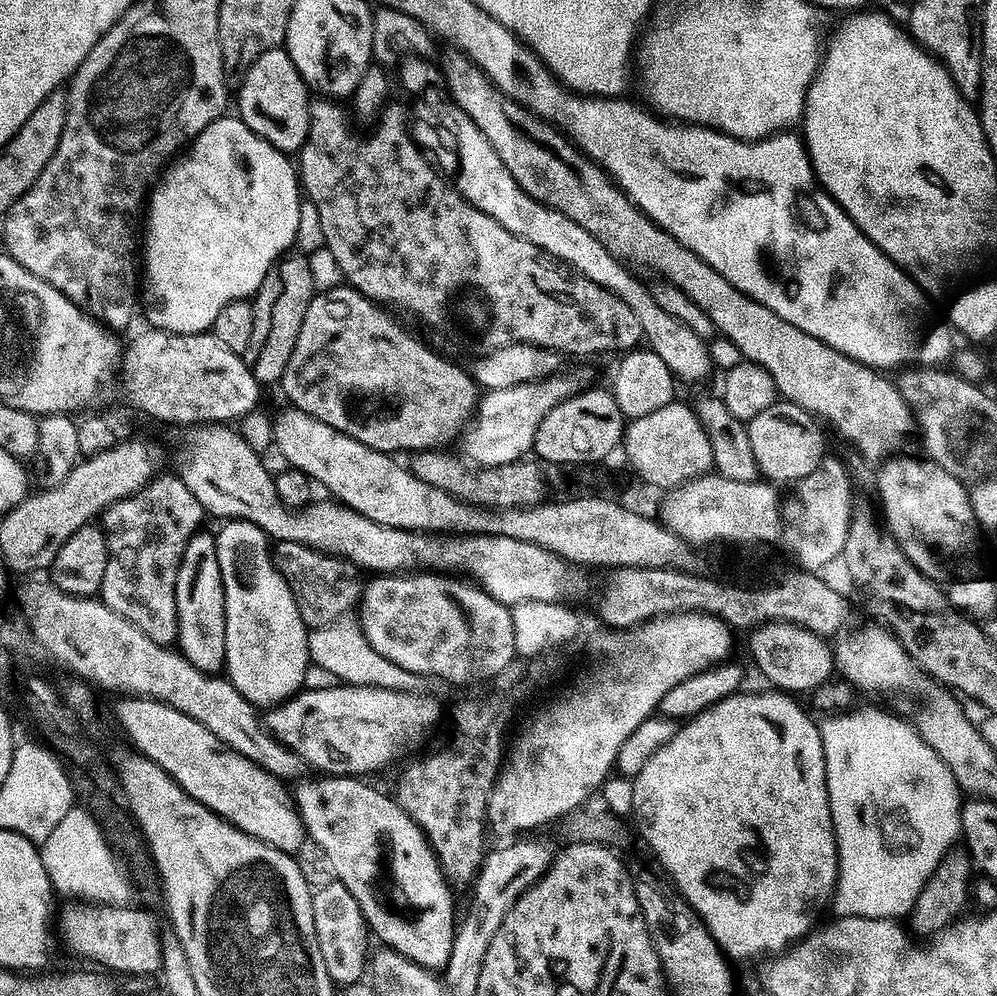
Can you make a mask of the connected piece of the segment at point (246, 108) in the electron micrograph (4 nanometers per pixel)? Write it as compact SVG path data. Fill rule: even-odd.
M283 48L266 50L266 54L258 57L250 66L250 70L239 81L240 97L235 97L234 104L240 107L238 118L258 138L270 142L279 152L285 154L299 153L306 142L306 134L310 130L310 89L298 74L290 54Z

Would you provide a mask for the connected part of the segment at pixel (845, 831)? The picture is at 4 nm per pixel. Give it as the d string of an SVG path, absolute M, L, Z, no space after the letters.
M876 708L851 712L829 715L832 716L829 720L821 719L818 724L826 758L826 780L836 831L836 849L840 854L834 908L837 908L840 916L896 920L911 913L924 884L949 855L948 847L961 839L962 789L946 762L942 762L942 758L930 750L911 723L907 724Z

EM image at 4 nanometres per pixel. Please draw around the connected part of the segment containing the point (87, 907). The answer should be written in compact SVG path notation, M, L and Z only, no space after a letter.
M85 902L72 905L73 908L66 909L60 920L60 932L64 935L65 946L74 955L93 960L96 963L93 965L103 966L113 973L148 976L151 972L160 972L160 963L164 958L160 949L162 931L150 913L137 906L97 906Z

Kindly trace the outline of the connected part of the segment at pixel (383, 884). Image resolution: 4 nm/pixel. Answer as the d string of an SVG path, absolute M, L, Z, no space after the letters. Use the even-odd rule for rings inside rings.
M320 774L315 777L317 780L301 779L300 785L294 788L294 799L296 801L296 808L300 812L300 819L304 821L304 831L307 839L312 840L318 847L324 851L326 859L332 863L332 868L336 871L335 879L346 886L346 890L350 890L350 894L354 894L354 902L358 902L358 906L362 910L364 920L367 922L371 935L380 939L379 943L385 948L392 948L398 954L402 954L406 958L410 958L414 962L418 962L418 966L423 968L430 968L433 970L443 970L450 962L450 952L454 946L454 938L456 937L456 929L458 927L458 915L456 916L456 904L452 901L454 889L449 884L448 879L444 876L444 871L440 869L438 858L434 854L434 850L428 844L428 839L425 838L424 832L408 817L405 812L400 809L399 804L391 795L388 796L384 792L379 792L372 784L364 784L363 779L354 776L329 776L327 774ZM368 848L388 848L388 853L384 856L384 877L381 878L380 884L376 881L376 876L372 872L368 872Z

